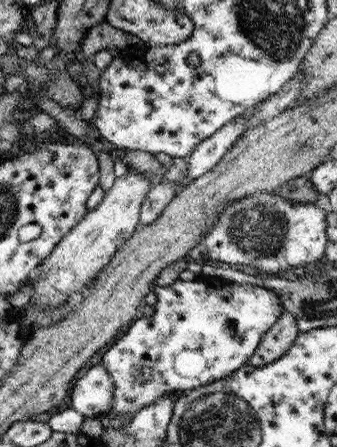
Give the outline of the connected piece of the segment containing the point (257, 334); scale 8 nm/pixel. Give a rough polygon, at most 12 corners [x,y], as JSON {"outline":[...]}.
{"outline":[[150,285],[153,313],[100,361],[101,416],[248,363],[284,309],[267,287]]}

